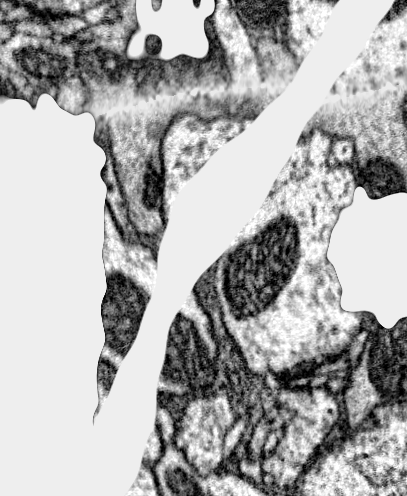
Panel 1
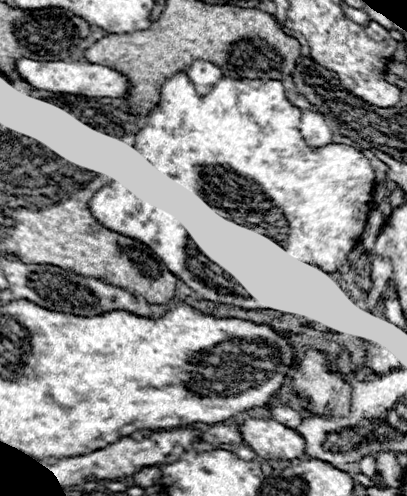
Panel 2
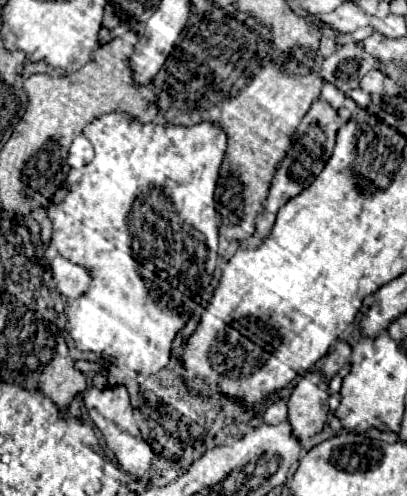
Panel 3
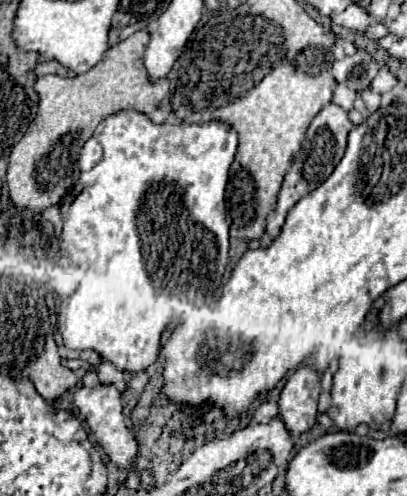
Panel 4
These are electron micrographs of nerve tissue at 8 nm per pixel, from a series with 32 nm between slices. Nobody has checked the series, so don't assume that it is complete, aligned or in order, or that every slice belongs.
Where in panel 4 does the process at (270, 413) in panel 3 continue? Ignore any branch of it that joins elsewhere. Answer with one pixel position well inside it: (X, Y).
(266, 412)

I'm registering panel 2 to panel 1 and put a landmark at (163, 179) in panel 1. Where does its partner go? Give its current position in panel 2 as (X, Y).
(147, 247)

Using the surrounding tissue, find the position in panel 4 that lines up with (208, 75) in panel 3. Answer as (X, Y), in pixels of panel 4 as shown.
(218, 77)

